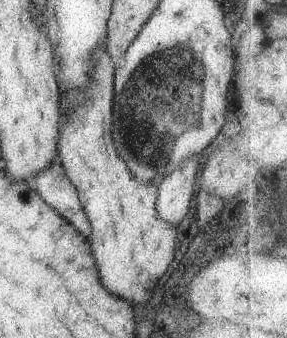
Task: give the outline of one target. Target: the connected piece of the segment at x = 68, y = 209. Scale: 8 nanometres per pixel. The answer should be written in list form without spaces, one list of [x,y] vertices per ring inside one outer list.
[[[53,160],[34,175],[34,188],[40,198],[65,218],[82,236],[89,235],[90,223],[82,210],[77,190],[64,172],[61,162]]]

